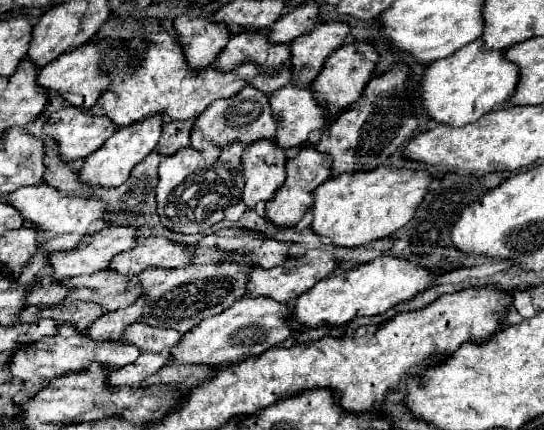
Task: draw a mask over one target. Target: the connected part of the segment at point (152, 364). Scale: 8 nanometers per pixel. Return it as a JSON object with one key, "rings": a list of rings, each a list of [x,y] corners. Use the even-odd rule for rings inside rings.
{"rings":[[[133,323],[125,329],[123,341],[129,341],[141,349],[141,355],[135,363],[127,367],[119,367],[111,371],[109,383],[111,385],[129,385],[137,387],[143,379],[157,373],[161,367],[171,363],[171,351],[175,343],[181,339],[181,333],[175,329],[151,327],[147,323]]]}

